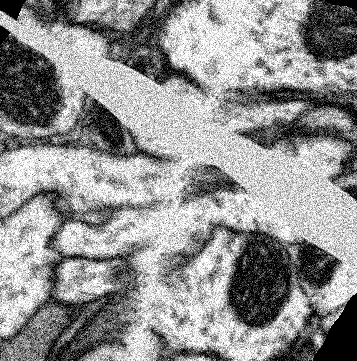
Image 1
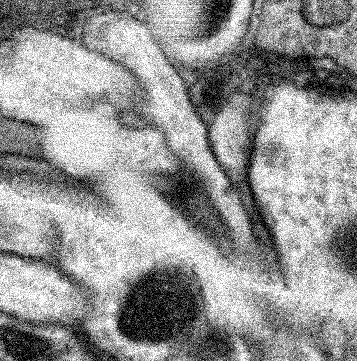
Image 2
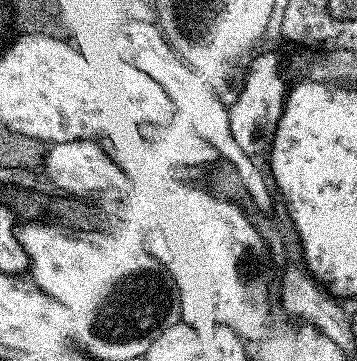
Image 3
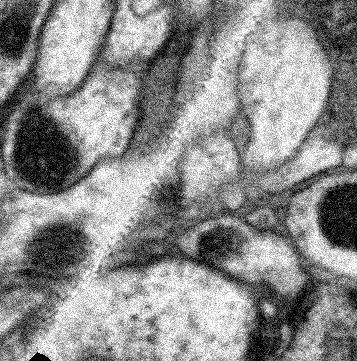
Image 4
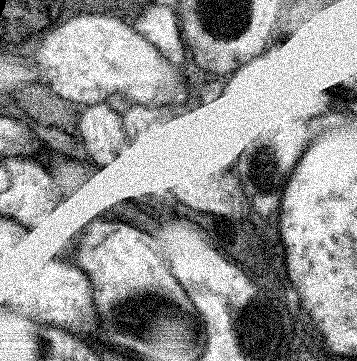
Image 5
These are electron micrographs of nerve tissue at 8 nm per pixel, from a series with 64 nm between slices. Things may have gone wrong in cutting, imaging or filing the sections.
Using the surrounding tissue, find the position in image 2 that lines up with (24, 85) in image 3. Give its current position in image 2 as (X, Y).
(30, 80)

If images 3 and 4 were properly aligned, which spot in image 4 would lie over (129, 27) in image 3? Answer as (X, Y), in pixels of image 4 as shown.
(339, 141)

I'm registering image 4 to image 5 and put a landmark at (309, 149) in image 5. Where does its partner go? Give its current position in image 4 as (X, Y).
(236, 287)

